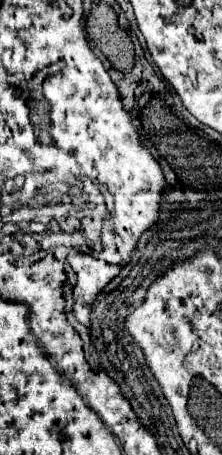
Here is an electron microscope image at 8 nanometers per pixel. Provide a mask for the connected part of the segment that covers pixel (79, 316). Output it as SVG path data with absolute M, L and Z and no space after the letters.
M82 251L69 255L66 261L75 273L78 273L78 285L74 287L73 314L78 323L90 327L90 306L94 303L98 291L102 291L128 261L104 263L96 259L92 253Z

